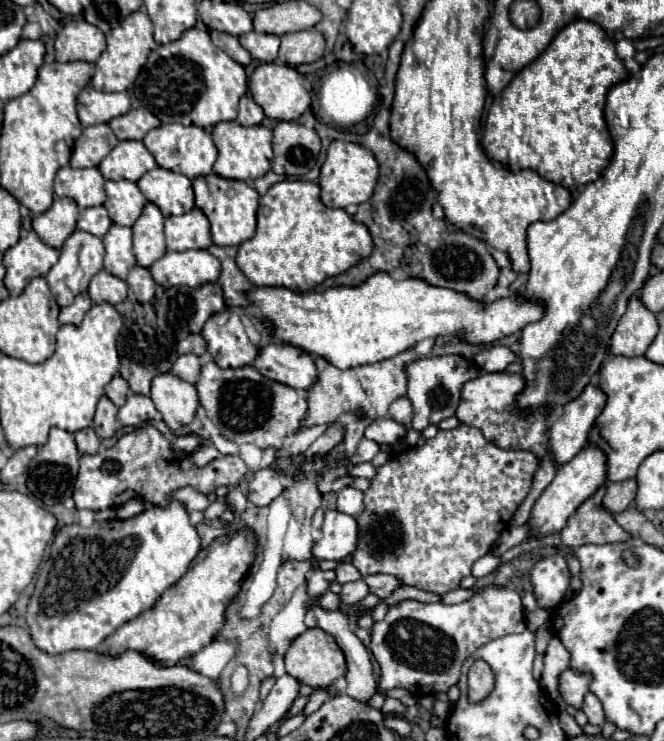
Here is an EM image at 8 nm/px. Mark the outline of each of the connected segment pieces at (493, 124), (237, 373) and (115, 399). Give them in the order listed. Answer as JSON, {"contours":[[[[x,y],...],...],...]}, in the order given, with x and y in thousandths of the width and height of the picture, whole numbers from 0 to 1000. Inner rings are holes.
{"contours":[[[[881,27],[860,30],[833,51],[827,65],[809,81],[779,97],[761,121],[745,132],[724,184],[727,205],[733,213],[764,224],[773,232],[806,229],[815,240],[851,254],[899,243],[923,211],[923,189],[908,157],[911,130],[920,116],[944,103],[947,97],[929,78],[926,57],[911,46],[911,40],[905,40],[905,35]]],[[[312,489],[303,497],[303,507],[294,521],[303,548],[339,591],[375,596],[390,605],[423,605],[426,591],[450,580],[453,564],[462,553],[456,526],[423,521],[420,516],[393,507],[381,494],[336,499],[324,489]]],[[[173,505],[170,513],[158,521],[158,532],[161,532],[161,537],[164,537],[176,551],[182,551],[182,548],[188,545],[191,532],[194,532],[194,518],[191,518],[191,513],[182,510],[179,505]]]]}

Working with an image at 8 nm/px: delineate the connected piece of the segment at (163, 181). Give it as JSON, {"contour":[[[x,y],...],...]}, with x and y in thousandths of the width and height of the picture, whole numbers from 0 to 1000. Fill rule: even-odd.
{"contour":[[[230,227],[218,232],[206,251],[218,262],[224,273],[230,273],[245,291],[270,291],[285,286],[294,273],[291,273],[291,254],[288,243],[276,235],[248,229],[248,227]]]}

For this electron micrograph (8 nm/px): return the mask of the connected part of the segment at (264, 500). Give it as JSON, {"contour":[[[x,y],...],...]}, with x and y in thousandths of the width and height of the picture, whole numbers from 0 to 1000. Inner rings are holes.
{"contour":[[[396,632],[381,640],[372,653],[372,675],[384,683],[402,683],[429,659],[426,645],[411,632]]]}

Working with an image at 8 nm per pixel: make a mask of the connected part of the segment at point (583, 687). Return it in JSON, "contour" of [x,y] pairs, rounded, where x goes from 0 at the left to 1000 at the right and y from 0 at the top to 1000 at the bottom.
{"contour":[[[854,901],[842,912],[842,937],[854,950],[875,955],[878,939],[884,934],[887,934],[887,915],[881,915],[881,910],[866,910],[860,901]]]}

